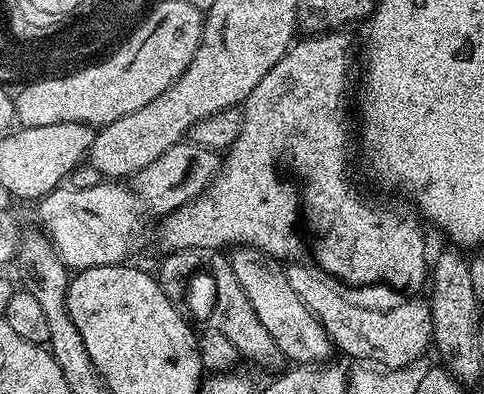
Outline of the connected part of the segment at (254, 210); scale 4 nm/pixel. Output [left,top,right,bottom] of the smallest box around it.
[159,28,429,296]

